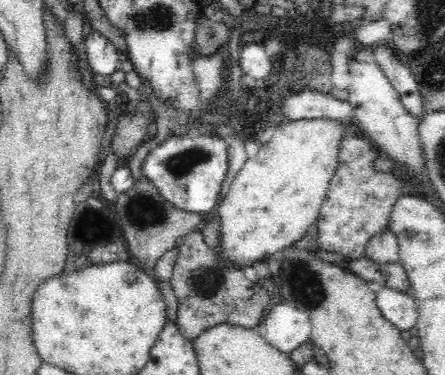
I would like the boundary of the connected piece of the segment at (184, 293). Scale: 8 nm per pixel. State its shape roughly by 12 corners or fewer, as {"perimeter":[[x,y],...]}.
{"perimeter":[[199,230],[179,240],[176,326],[253,329],[268,292],[225,263]]}

